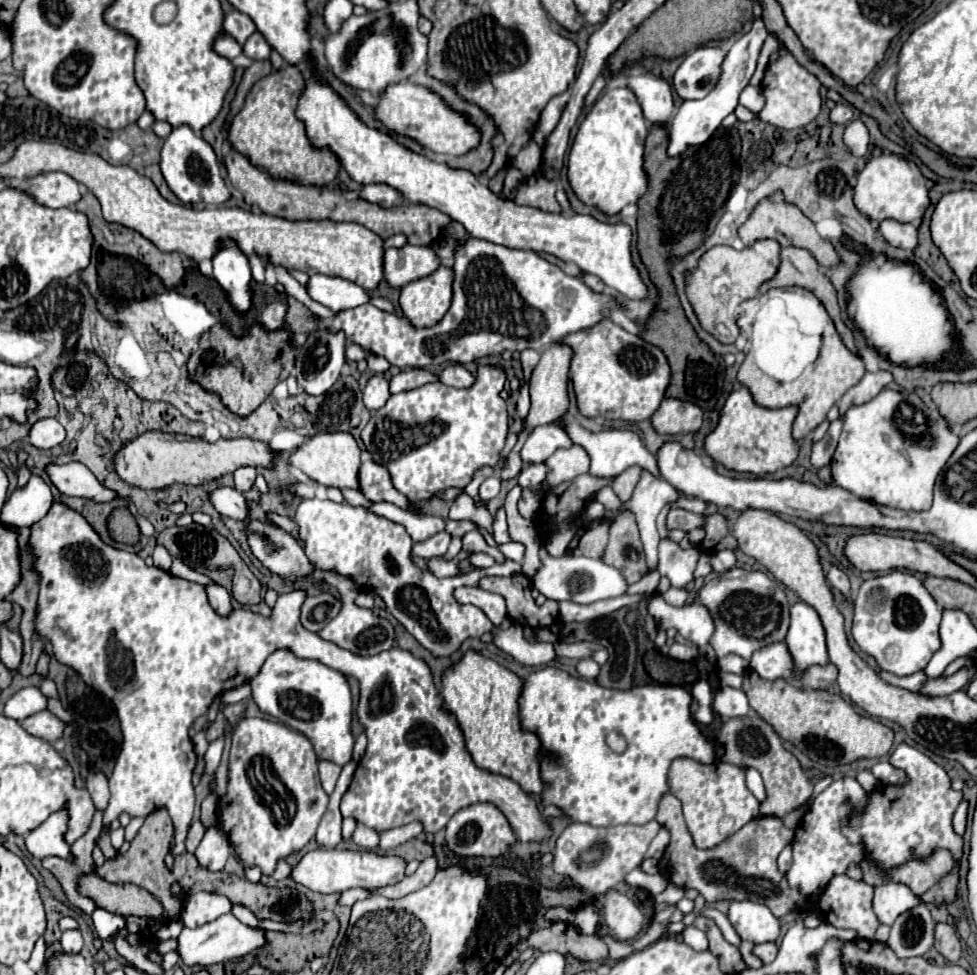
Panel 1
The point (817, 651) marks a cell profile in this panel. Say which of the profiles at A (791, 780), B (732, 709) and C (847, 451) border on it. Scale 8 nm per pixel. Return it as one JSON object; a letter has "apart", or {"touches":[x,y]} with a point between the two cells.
{"A":"apart","B":"apart","C":"apart"}

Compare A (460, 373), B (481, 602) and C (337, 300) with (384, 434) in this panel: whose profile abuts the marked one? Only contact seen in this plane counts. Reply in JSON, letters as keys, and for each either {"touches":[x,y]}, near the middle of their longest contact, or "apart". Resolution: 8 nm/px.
{"A":{"touches":[461,387]},"B":"apart","C":"apart"}

